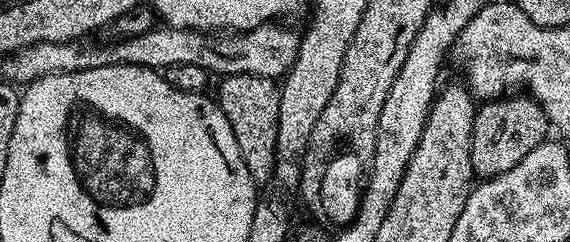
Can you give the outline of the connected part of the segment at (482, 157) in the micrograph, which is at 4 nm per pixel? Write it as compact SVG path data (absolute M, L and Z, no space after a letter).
M507 95L487 100L477 106L472 127L472 167L479 178L489 179L512 171L528 151L535 149L541 141L547 140L552 126L540 103L529 95Z

